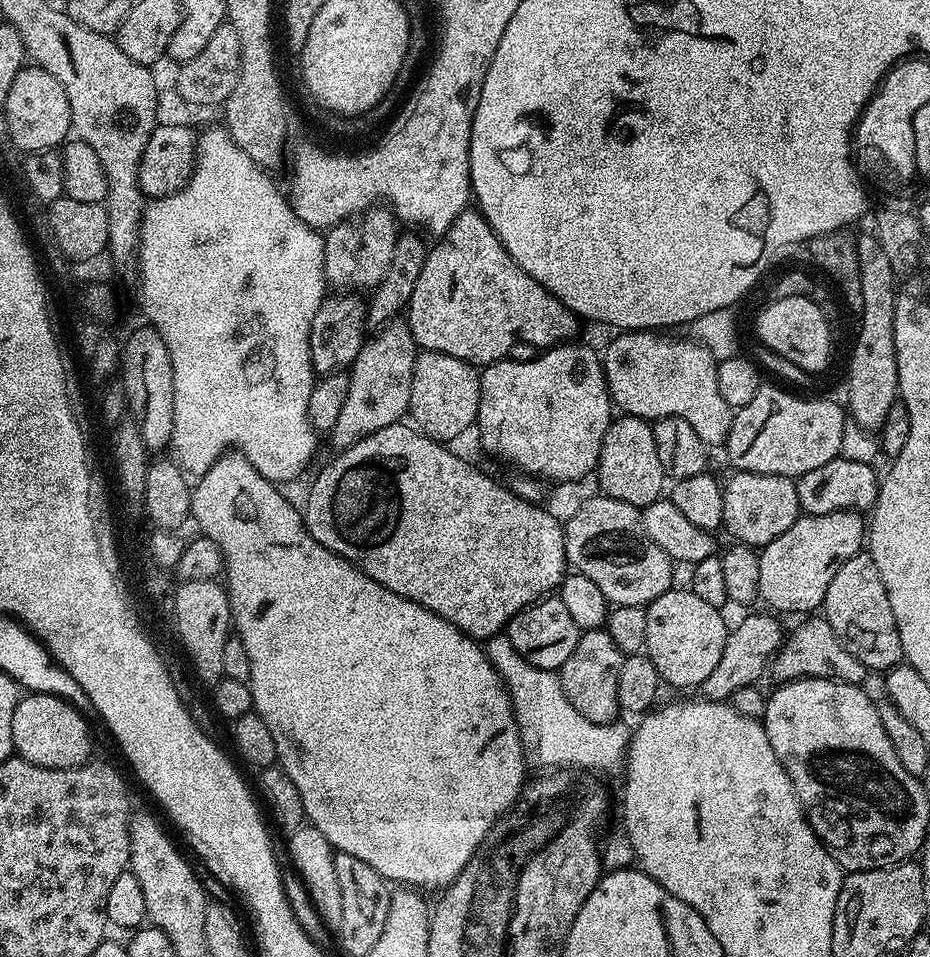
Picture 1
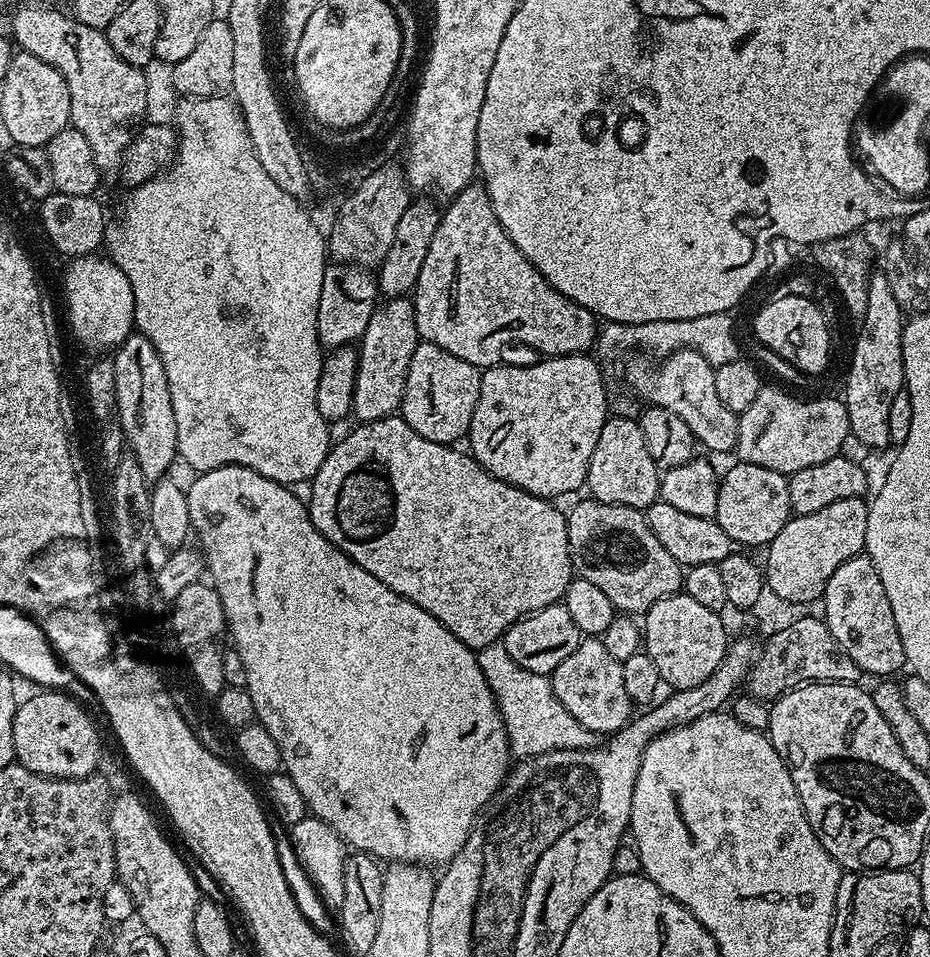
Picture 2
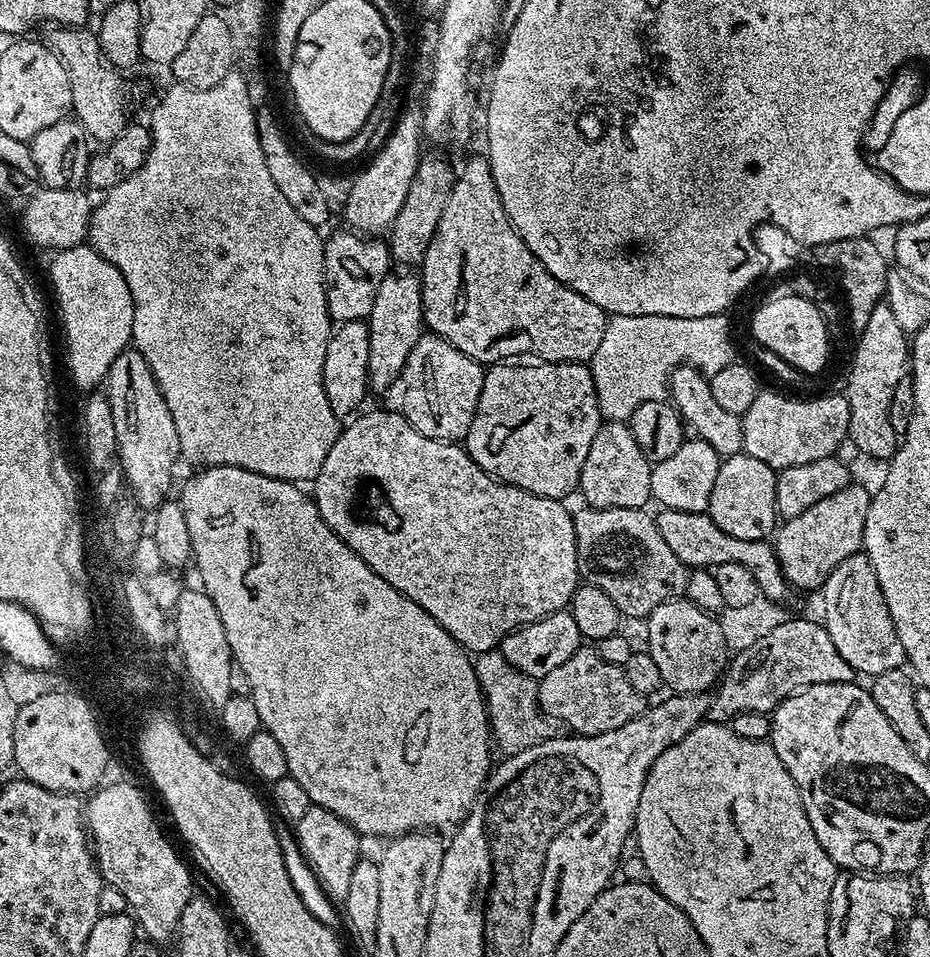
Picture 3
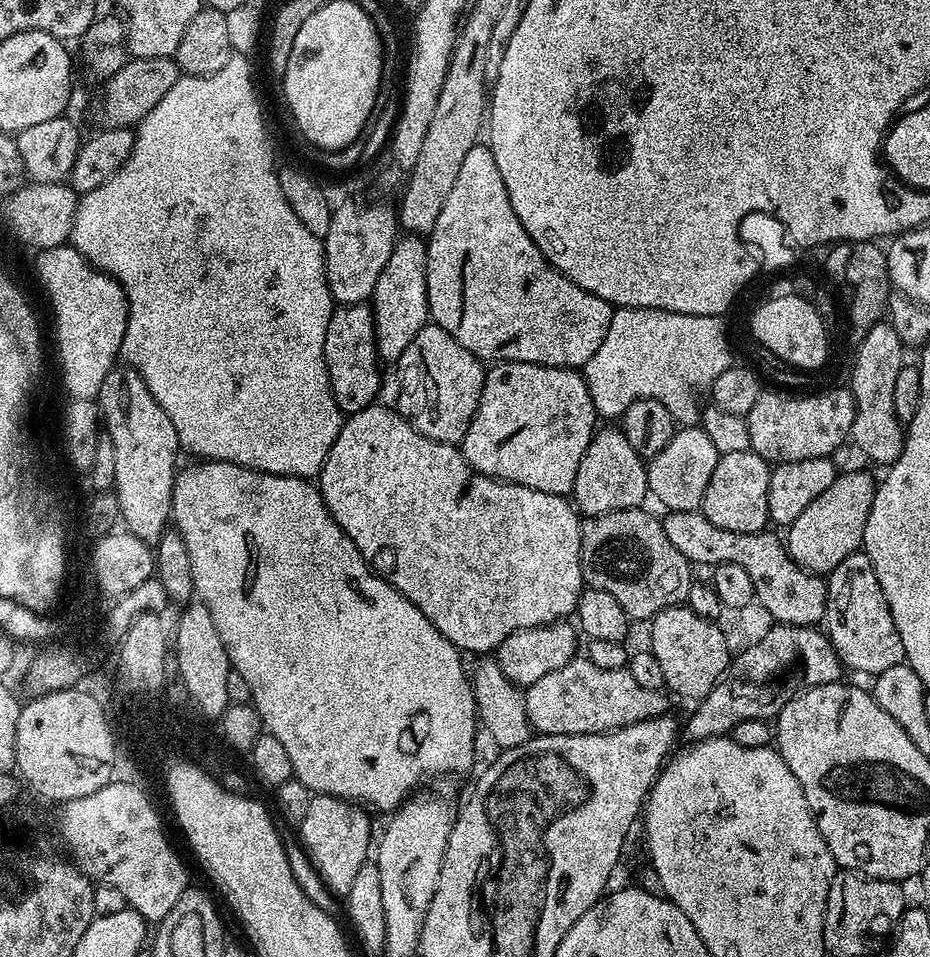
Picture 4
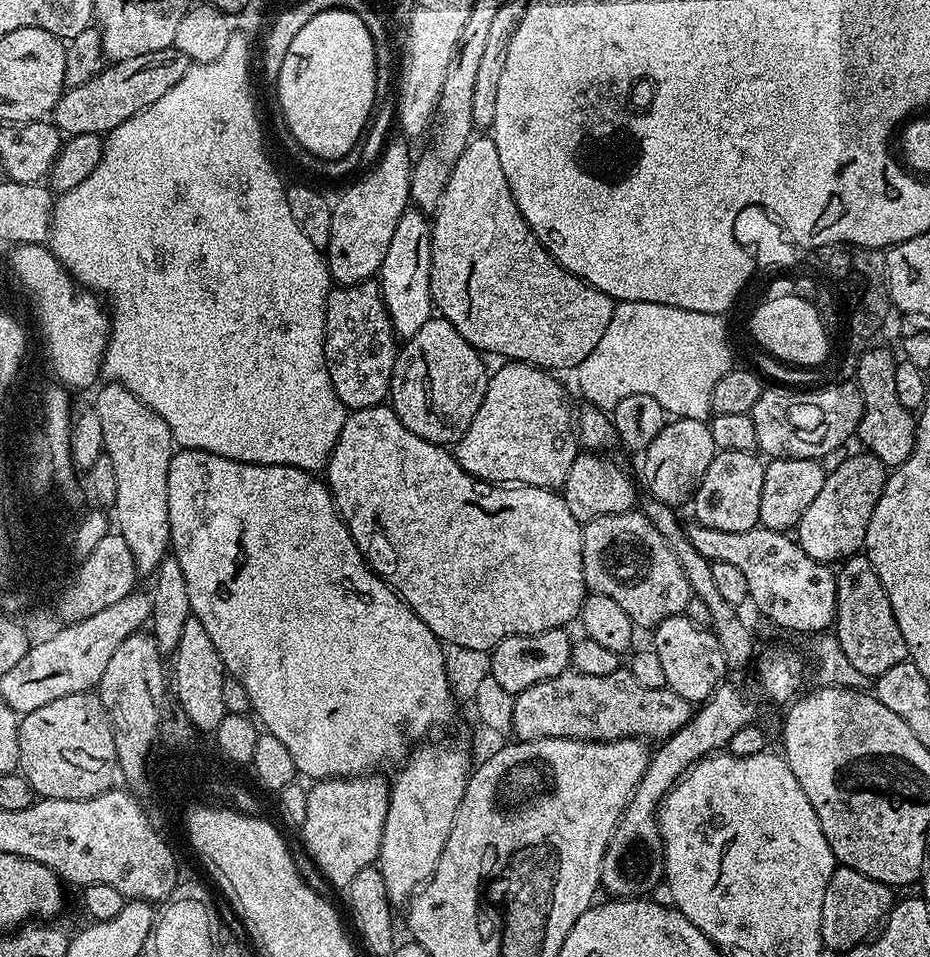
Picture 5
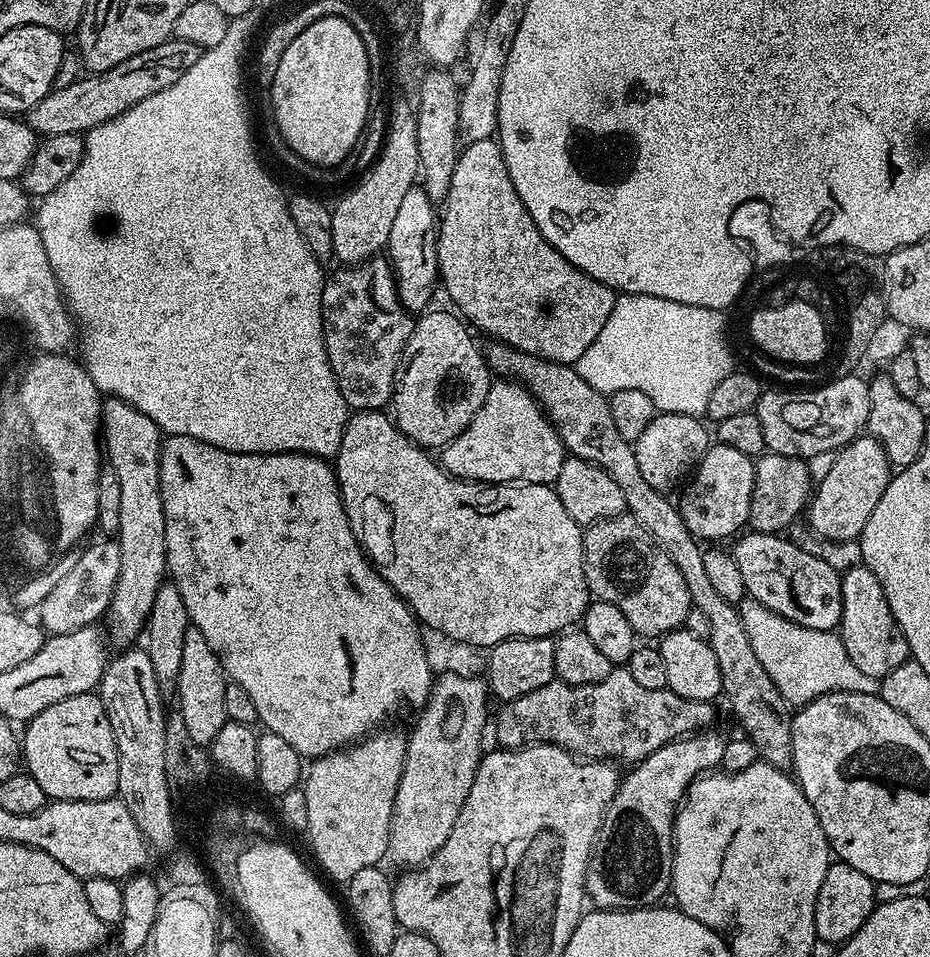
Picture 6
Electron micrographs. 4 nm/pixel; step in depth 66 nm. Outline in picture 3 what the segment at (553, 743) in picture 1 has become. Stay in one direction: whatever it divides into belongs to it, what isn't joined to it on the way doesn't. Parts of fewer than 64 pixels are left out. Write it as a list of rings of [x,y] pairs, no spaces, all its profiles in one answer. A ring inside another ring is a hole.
[[[499,650],[475,653],[472,665],[478,678],[478,686],[484,695],[484,708],[488,711],[488,726],[491,739],[504,756],[513,756],[553,735],[553,725],[540,711],[536,697],[537,681],[522,674]],[[552,727],[552,728],[551,728]],[[500,747],[500,748],[499,748]]]

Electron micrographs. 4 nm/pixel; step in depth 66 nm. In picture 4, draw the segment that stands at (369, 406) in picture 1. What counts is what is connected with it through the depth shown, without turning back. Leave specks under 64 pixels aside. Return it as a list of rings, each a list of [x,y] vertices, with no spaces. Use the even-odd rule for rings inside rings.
[[[404,234],[397,239],[393,253],[374,286],[370,307],[376,327],[376,354],[381,361],[399,361],[400,356],[414,342],[418,330],[429,323],[428,295],[426,294],[427,243],[419,235]]]

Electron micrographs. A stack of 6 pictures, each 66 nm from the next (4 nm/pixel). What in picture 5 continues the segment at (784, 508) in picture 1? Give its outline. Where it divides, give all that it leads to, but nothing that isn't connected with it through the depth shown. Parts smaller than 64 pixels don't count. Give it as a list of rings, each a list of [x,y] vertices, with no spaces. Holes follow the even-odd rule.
[[[717,451],[710,466],[706,466],[706,474],[702,474],[702,482],[690,501],[690,509],[696,515],[693,516],[695,523],[727,532],[741,532],[757,527],[760,524],[763,477],[764,464],[759,455]]]

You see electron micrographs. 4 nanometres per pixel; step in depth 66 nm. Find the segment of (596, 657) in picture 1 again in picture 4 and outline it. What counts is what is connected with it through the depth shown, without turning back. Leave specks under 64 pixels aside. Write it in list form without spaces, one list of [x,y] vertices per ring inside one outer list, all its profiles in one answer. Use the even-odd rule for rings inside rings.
[[[587,658],[566,662],[562,670],[538,678],[538,682],[523,689],[528,727],[542,736],[562,734],[602,734],[665,715],[669,711],[663,691],[646,690],[634,682],[627,667],[618,670],[598,670]]]

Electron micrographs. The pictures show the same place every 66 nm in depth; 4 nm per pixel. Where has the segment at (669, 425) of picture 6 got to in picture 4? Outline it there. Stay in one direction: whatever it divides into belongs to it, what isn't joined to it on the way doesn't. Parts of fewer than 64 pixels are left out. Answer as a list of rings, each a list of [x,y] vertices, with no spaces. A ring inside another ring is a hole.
[[[684,426],[672,433],[670,442],[656,456],[647,461],[648,491],[660,504],[665,504],[668,512],[694,512],[703,505],[706,486],[710,486],[710,474],[714,474],[714,466],[718,466],[720,452],[710,442],[710,438],[704,433],[703,427]]]

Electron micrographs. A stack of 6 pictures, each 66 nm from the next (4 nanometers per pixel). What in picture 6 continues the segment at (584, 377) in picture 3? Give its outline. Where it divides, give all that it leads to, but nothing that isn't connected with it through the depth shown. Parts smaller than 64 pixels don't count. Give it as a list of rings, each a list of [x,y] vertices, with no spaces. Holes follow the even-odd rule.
[[[500,378],[493,383],[492,387],[488,389],[488,397],[482,406],[482,410],[478,410],[478,414],[474,414],[470,426],[466,430],[462,430],[462,434],[458,434],[458,438],[454,438],[450,443],[444,445],[438,456],[439,463],[442,467],[445,468],[449,474],[456,477],[457,480],[470,480],[479,482],[484,486],[489,484],[510,484],[513,482],[522,484],[546,484],[552,486],[555,485],[558,474],[562,474],[562,466],[564,465],[565,459],[566,449],[564,443],[559,434],[556,433],[556,428],[548,421],[548,415],[544,413],[544,409],[537,404],[531,392],[529,392],[523,384],[511,378]]]

